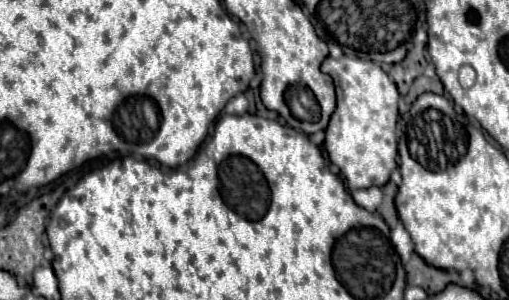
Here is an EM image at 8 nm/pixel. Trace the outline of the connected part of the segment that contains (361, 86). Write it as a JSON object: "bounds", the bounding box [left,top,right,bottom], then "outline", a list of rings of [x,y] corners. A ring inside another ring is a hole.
{"bounds":[322,39,400,191],"outline":[[[333,39],[327,41],[329,54],[322,63],[322,73],[332,75],[334,85],[336,85],[336,111],[330,117],[330,123],[326,127],[326,139],[324,139],[324,149],[328,153],[328,159],[332,165],[340,169],[348,183],[348,191],[354,189],[364,189],[372,185],[386,185],[390,179],[390,173],[396,169],[396,119],[398,119],[398,99],[400,93],[396,89],[396,83],[376,65],[374,61],[364,61],[356,57],[346,57],[342,47]]]}

